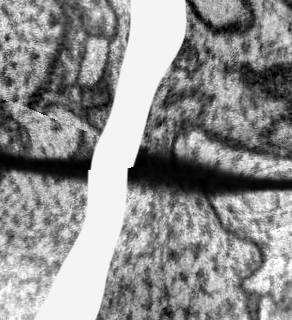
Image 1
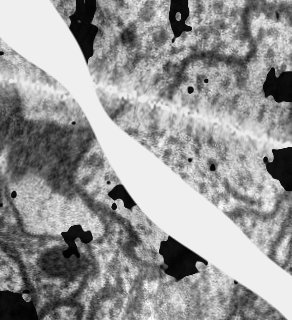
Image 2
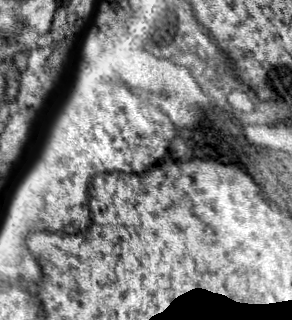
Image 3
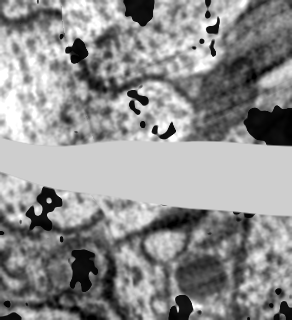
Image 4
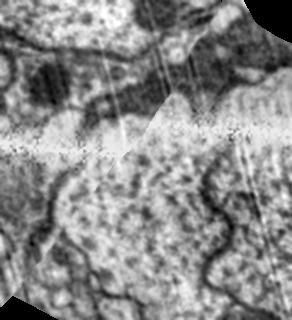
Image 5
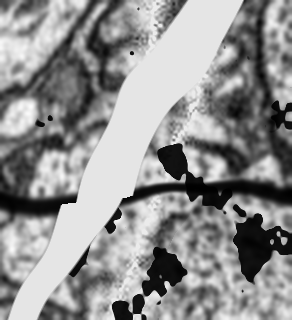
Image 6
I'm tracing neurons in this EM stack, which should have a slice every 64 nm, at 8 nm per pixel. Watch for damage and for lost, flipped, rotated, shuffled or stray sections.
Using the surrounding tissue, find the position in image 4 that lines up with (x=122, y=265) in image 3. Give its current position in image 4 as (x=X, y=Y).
(x=85, y=17)

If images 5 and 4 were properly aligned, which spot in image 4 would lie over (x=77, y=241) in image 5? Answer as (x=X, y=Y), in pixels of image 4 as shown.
(x=7, y=213)

